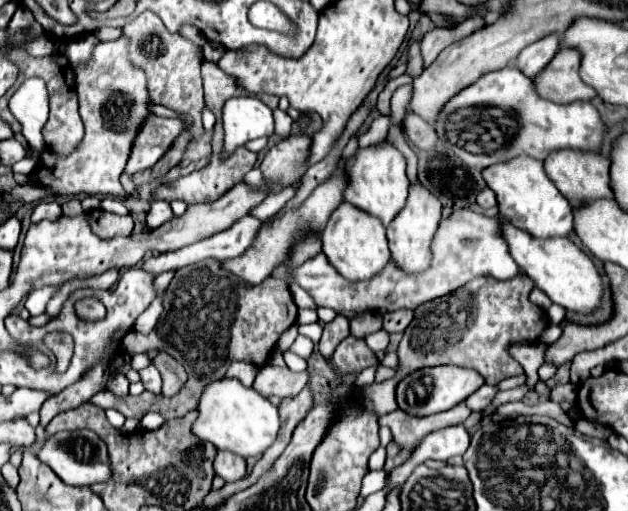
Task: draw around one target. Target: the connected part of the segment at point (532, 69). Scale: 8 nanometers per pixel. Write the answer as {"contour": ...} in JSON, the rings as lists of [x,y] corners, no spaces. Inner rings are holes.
{"contour":[[[551,33],[539,41],[535,41],[533,45],[525,47],[521,53],[519,53],[519,69],[535,79],[547,65],[549,61],[557,55],[559,51],[559,35],[557,33]]]}

